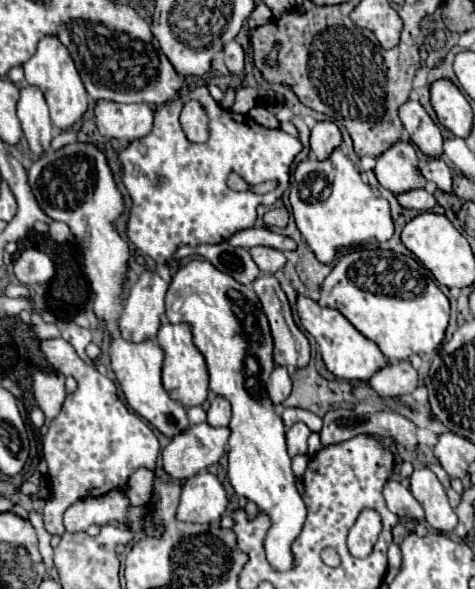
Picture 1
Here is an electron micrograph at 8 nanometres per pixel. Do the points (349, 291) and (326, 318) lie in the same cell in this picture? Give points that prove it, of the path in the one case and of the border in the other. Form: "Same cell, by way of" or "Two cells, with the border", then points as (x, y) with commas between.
Two cells, with the border (317, 301), (320, 307), (340, 311), (364, 337), (378, 345), (380, 351), (389, 359), (389, 362)

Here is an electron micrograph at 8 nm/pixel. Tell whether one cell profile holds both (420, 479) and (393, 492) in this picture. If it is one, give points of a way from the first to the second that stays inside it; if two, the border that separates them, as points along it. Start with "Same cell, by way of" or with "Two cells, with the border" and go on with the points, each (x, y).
Two cells, with the border (407, 485), (416, 501), (424, 509), (426, 524)

